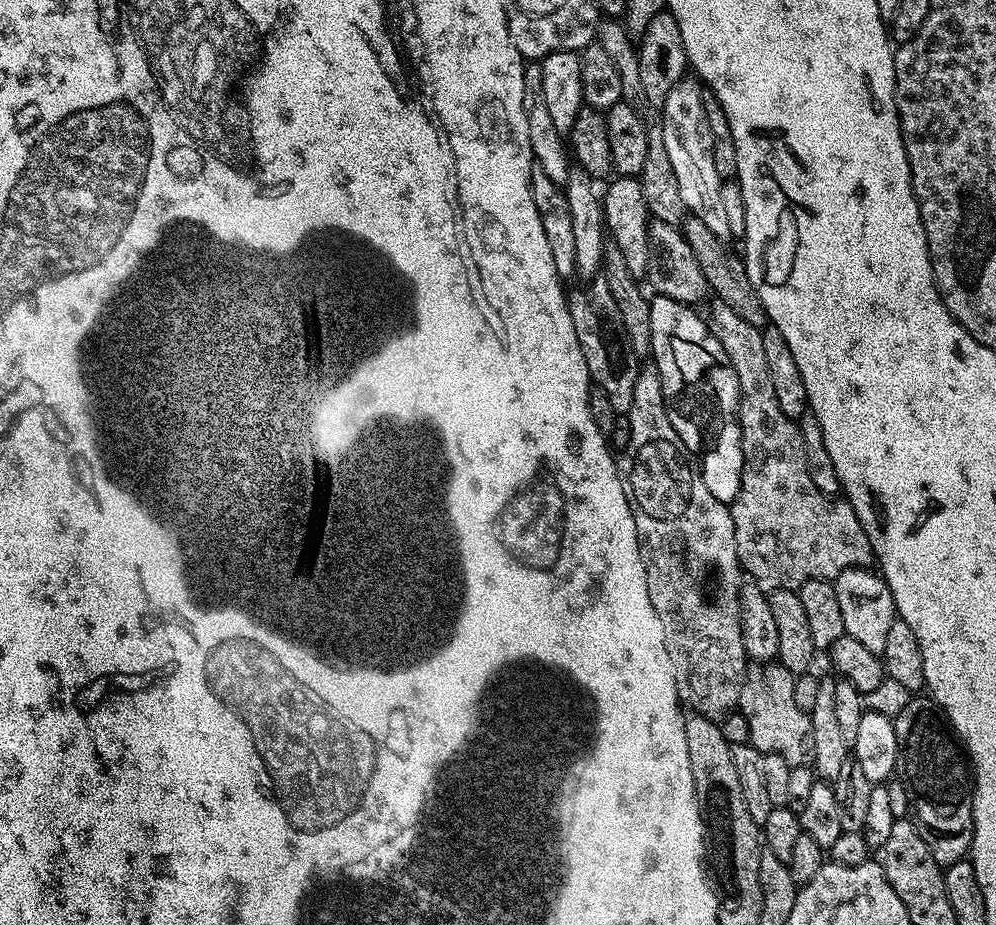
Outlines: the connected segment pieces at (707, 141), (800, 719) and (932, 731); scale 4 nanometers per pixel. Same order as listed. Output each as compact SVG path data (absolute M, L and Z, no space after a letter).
M696 78L680 80L666 96L660 117L662 138L666 138L666 151L670 153L670 162L674 165L685 209L691 215L702 218L702 223L710 226L719 240L731 241L730 222L726 219L726 209L722 207L722 177L718 174L718 166L714 166L714 138L710 134L710 122L706 122L701 81Z
M778 662L749 663L744 674L744 685L738 712L745 716L749 726L747 743L762 754L782 754L790 765L811 765L814 758L814 726L809 713L794 702L796 676Z
M924 694L909 700L894 716L898 734L896 772L904 783L916 829L930 846L934 862L947 866L965 859L972 846L974 769L960 737L936 701Z

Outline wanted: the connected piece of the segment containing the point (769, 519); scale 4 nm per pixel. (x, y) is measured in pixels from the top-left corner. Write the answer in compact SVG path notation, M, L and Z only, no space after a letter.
M713 303L710 327L712 335L722 342L734 374L738 374L740 391L740 441L744 451L742 482L730 507L734 522L734 542L740 559L741 569L747 579L753 580L763 592L773 592L779 588L798 590L807 580L835 581L838 574L847 568L868 568L873 563L870 538L853 510L844 498L833 498L818 490L810 482L810 470L802 446L802 434L797 421L791 420L778 406L778 394L774 394L774 378L770 378L770 366L766 363L766 349L762 347L763 331L755 328L746 318L734 314L730 306Z

